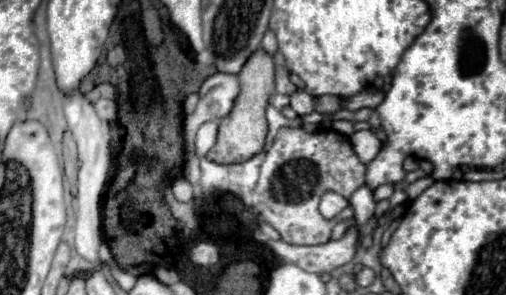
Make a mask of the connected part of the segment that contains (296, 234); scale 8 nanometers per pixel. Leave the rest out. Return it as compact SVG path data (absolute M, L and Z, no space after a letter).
M284 127L278 131L274 143L266 151L266 161L260 169L260 181L254 189L254 209L280 233L286 243L320 245L330 241L332 227L338 221L352 219L350 207L346 207L334 219L324 219L318 211L320 197L326 191L334 191L350 199L354 189L364 183L364 173L366 167L358 161L346 135L334 129L308 133L304 127Z

